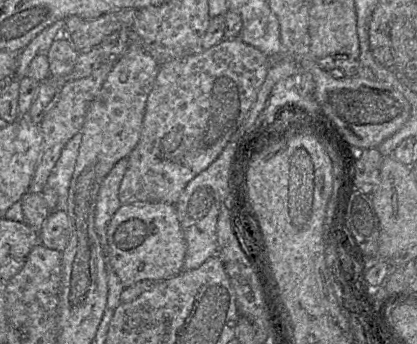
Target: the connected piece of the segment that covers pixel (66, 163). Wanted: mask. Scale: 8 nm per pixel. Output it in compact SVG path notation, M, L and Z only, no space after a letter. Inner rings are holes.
M79 131L67 142L47 179L46 187L54 189L58 195L58 202L54 210L66 211L67 209L69 186L81 140L82 133Z

